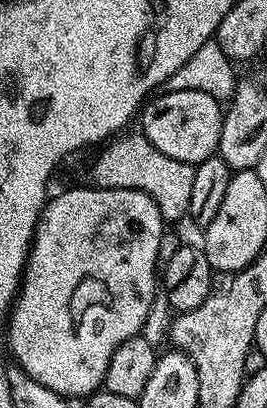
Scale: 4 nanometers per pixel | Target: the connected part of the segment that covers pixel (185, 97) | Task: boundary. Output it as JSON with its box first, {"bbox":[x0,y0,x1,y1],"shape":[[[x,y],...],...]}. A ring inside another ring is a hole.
{"bbox":[141,90,224,165],"shape":[[[173,90],[155,94],[141,109],[141,132],[161,154],[178,162],[196,165],[219,150],[224,109],[220,101],[199,90]],[[161,95],[161,96],[159,96]]]}

